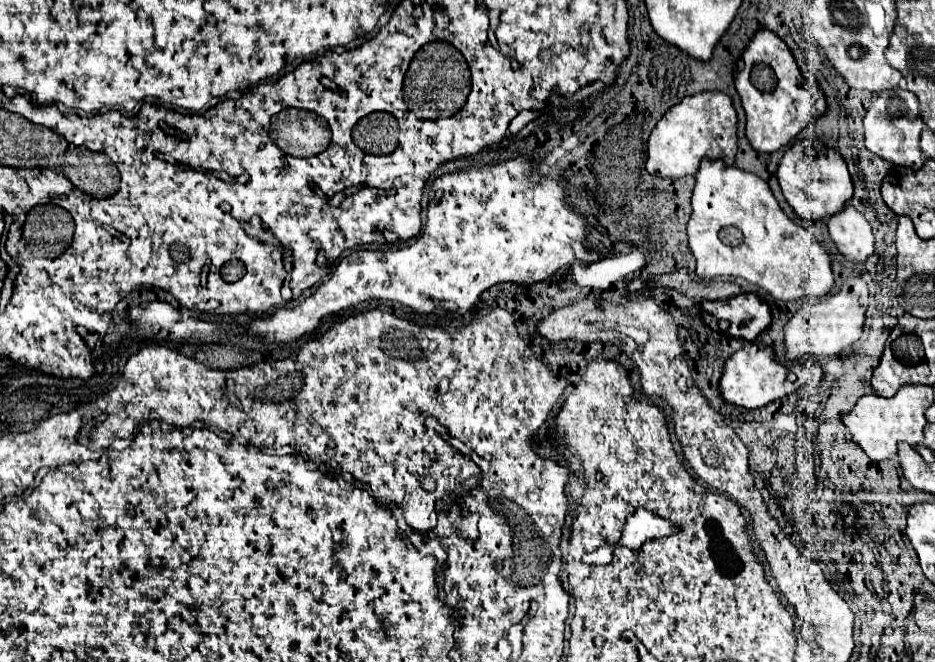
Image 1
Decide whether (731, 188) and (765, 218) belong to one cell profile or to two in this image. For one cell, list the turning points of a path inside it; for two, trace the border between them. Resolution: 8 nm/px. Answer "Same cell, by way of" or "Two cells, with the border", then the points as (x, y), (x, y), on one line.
Same cell, by way of (754, 198)

